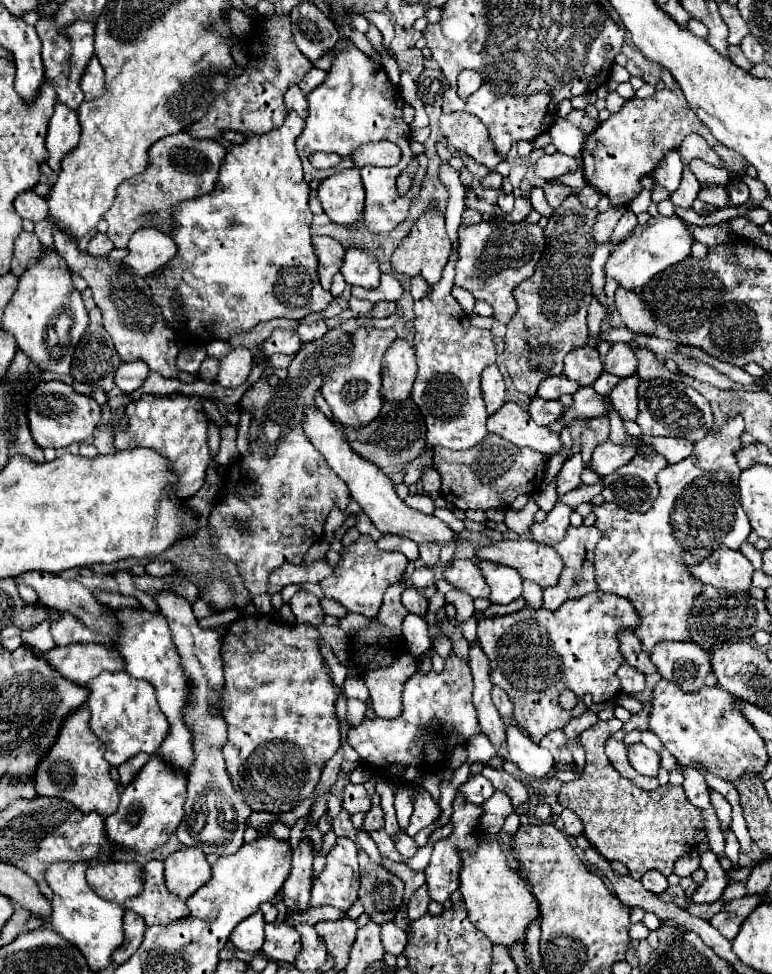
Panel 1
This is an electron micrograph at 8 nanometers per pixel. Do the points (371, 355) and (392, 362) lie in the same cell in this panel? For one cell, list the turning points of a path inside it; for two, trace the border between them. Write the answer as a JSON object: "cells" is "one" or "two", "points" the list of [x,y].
{"cells":"two","points":[[384,401],[380,392],[382,385],[382,360],[387,349],[398,339]]}

